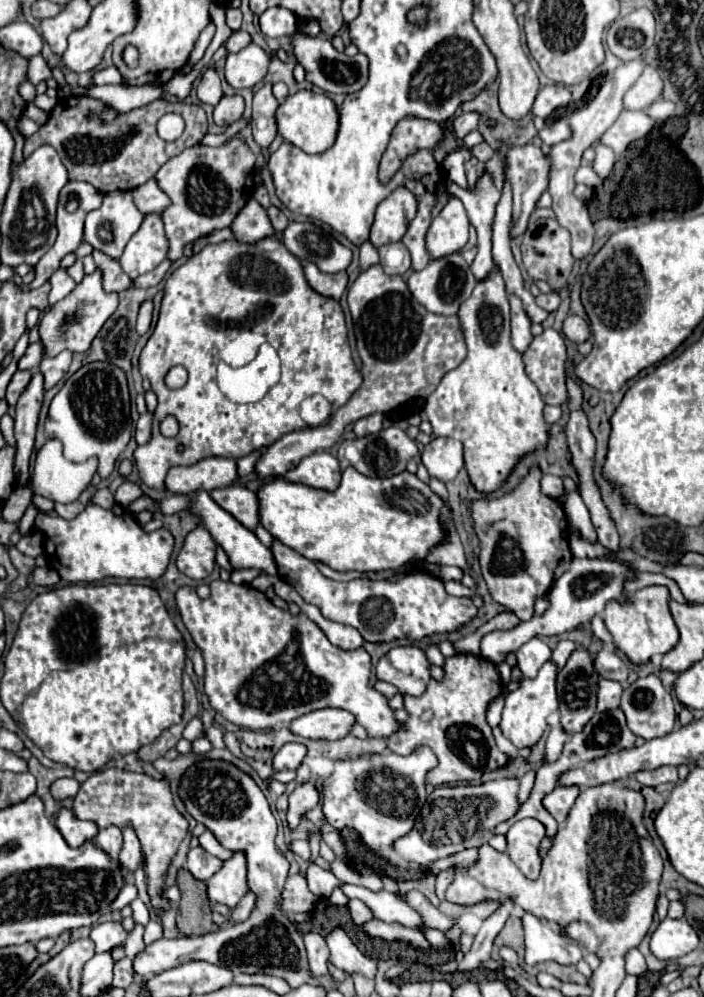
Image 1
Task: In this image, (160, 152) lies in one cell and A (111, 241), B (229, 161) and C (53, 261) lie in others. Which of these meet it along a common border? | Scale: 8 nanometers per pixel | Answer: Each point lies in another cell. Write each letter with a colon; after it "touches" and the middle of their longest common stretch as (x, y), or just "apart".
A: touches (117, 190)
B: touches (174, 156)
C: touches (90, 184)

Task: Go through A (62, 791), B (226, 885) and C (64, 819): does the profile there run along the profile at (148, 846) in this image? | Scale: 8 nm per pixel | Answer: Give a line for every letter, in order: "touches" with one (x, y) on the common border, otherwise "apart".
A: touches (78, 790)
B: apart
C: touches (84, 819)

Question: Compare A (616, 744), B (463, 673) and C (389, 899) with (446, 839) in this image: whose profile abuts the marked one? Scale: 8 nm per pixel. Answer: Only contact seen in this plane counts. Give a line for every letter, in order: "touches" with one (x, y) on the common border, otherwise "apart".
A: touches (505, 820)
B: touches (443, 784)
C: apart

